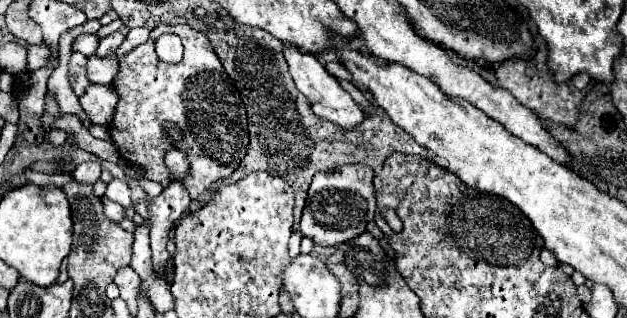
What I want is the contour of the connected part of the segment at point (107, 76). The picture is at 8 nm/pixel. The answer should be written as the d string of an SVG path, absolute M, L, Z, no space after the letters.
M115 54L107 56L107 58L91 56L89 66L87 66L87 76L95 84L111 84L117 70L119 70L119 62L117 62Z

